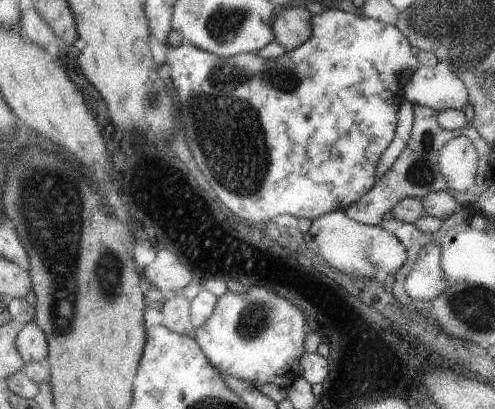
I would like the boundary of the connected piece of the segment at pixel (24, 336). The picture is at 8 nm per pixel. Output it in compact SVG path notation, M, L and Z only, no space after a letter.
M36 320L20 327L16 345L26 363L44 360L50 356L47 335Z

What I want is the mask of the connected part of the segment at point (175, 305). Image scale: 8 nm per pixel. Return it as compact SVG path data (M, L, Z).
M177 293L162 306L163 325L183 336L196 338L196 328L191 318L191 307L192 301Z

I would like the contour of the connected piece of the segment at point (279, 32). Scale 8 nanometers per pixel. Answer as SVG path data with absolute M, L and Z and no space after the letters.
M288 4L276 8L274 30L277 42L285 46L287 51L305 44L314 33L311 10L301 8L301 5Z

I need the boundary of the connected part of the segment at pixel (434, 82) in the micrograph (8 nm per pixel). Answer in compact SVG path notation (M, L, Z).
M445 60L439 61L434 67L420 66L404 85L404 91L407 101L439 112L461 110L471 104L468 88Z

